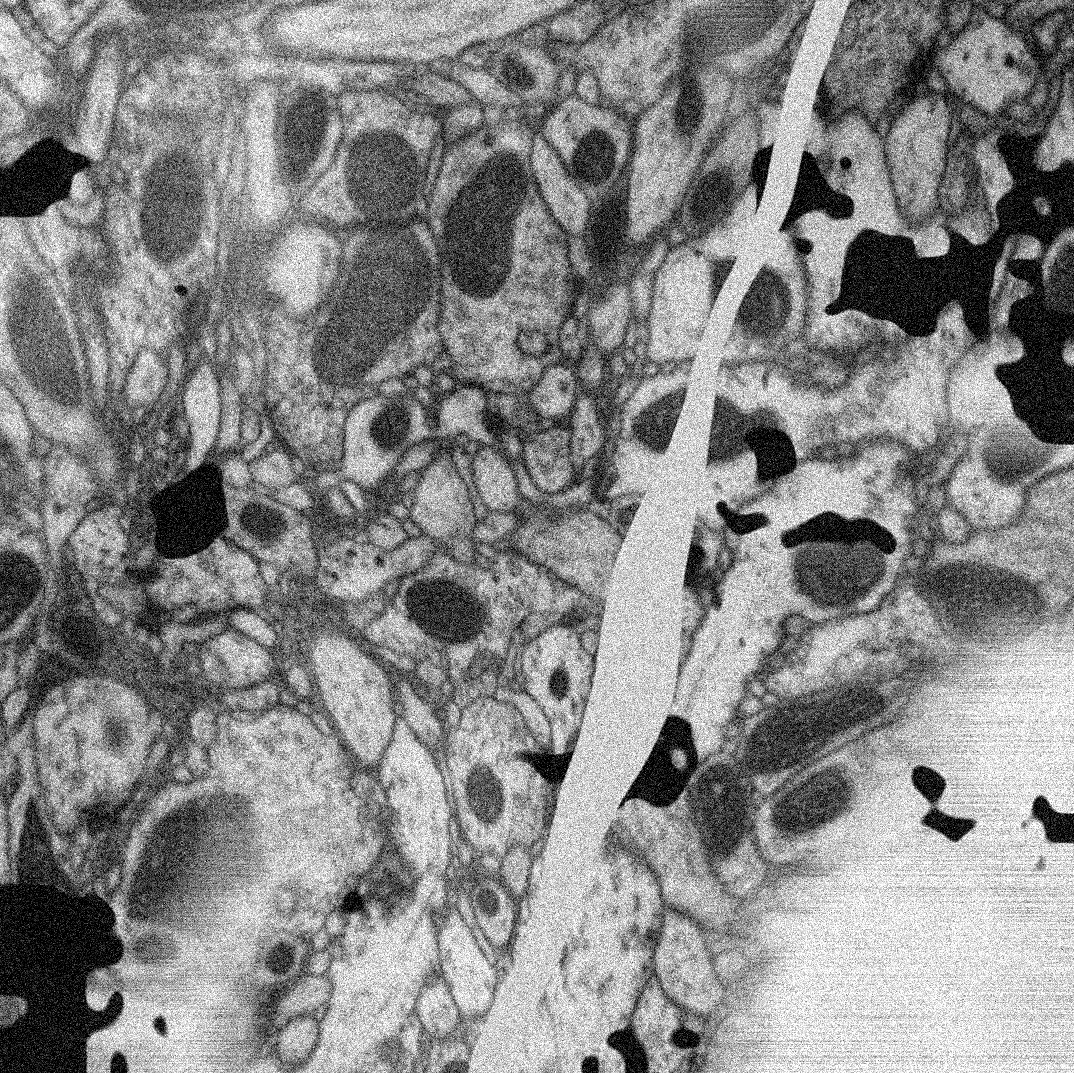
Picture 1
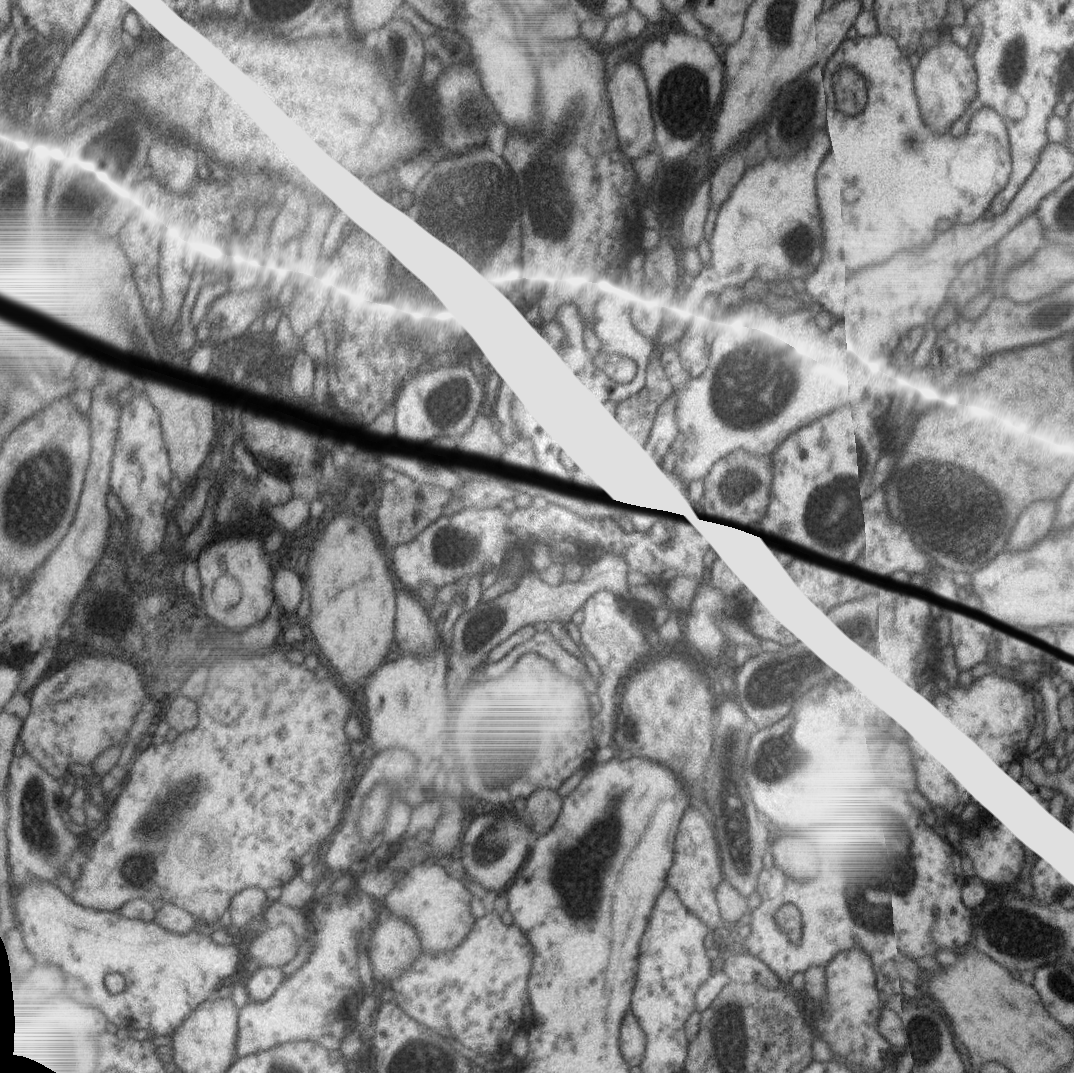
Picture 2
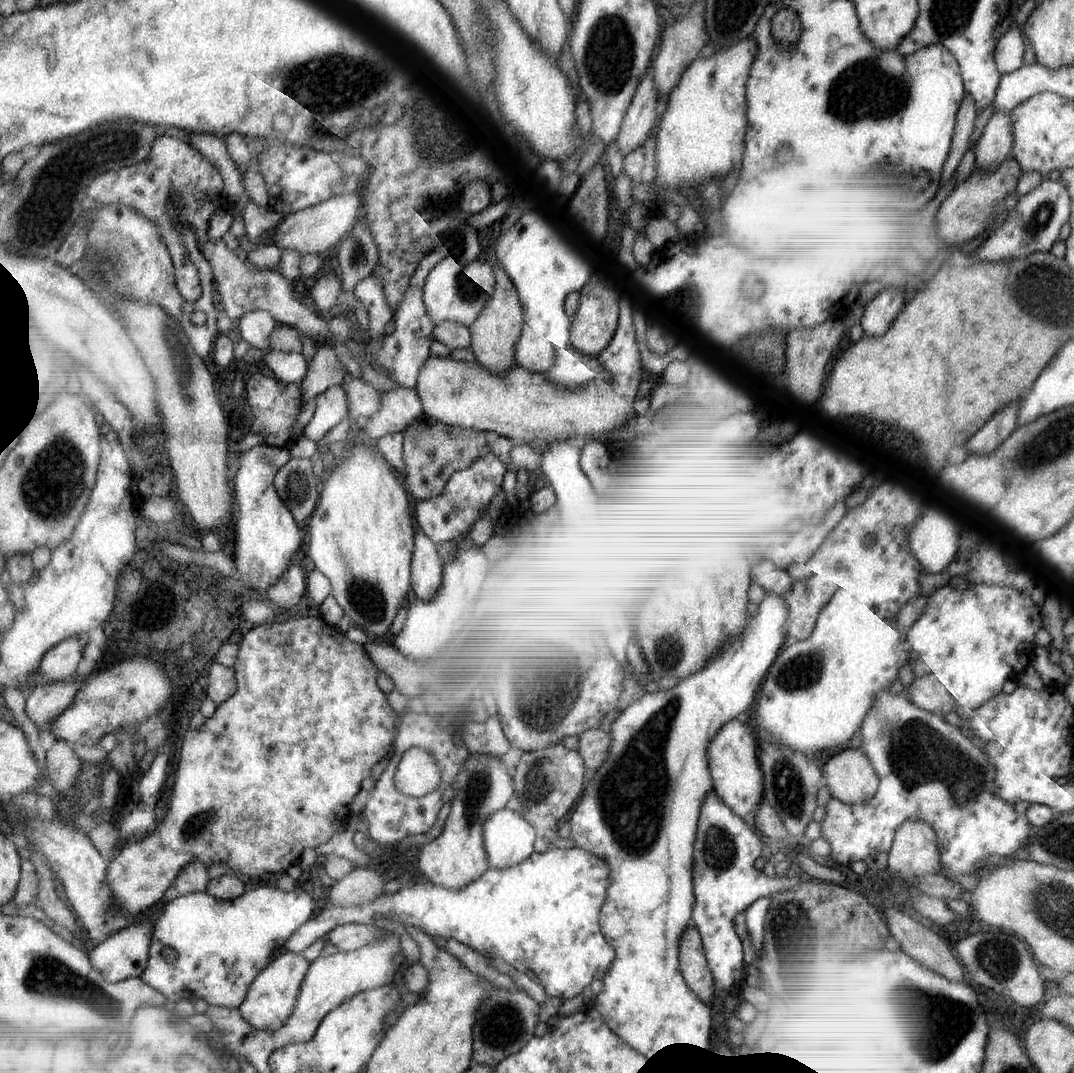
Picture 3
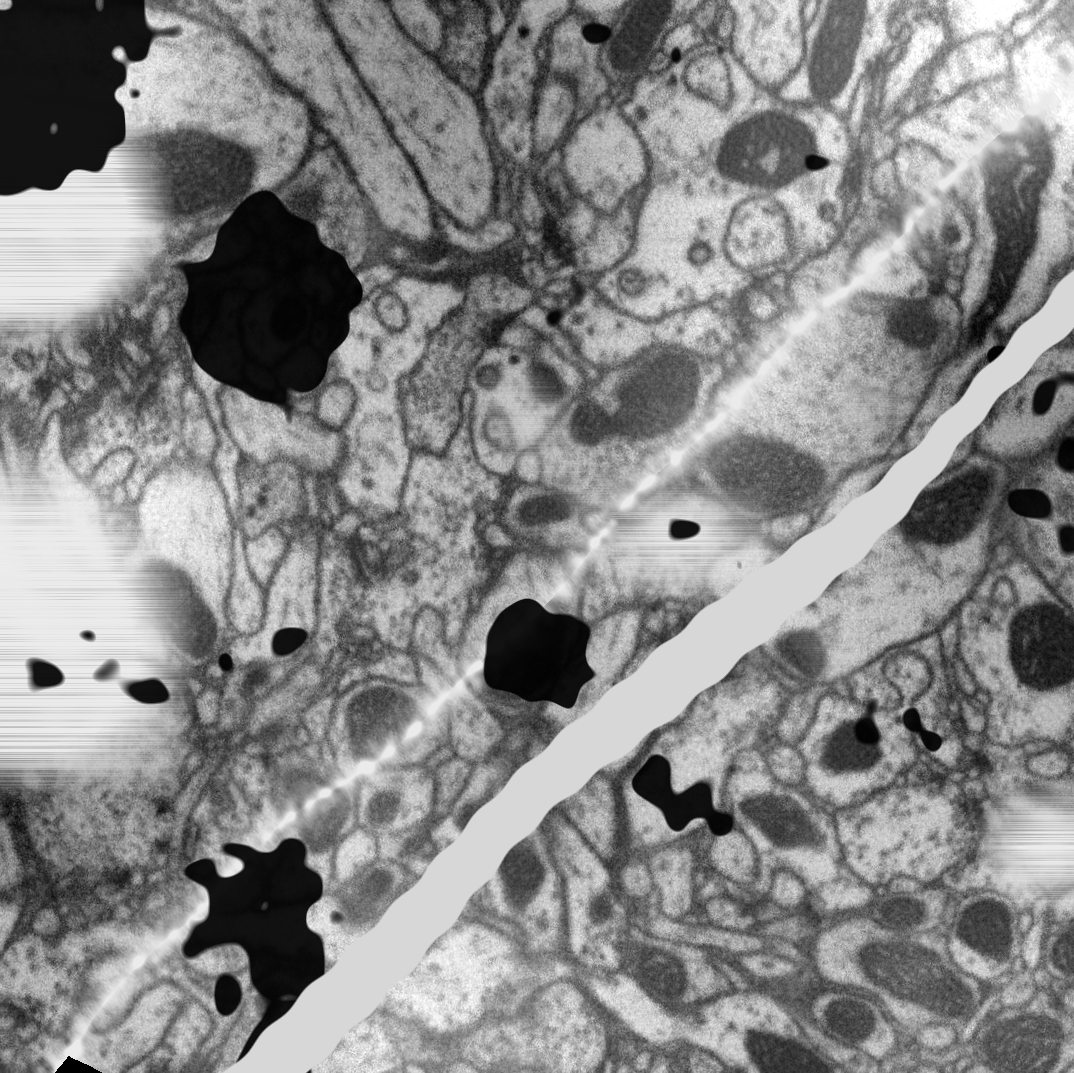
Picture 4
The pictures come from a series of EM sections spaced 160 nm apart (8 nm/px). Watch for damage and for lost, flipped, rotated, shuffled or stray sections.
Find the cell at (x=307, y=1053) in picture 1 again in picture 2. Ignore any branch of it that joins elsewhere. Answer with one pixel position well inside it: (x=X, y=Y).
(x=264, y=983)

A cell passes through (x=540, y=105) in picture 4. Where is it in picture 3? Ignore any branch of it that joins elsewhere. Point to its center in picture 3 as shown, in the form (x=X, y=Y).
(x=640, y=115)

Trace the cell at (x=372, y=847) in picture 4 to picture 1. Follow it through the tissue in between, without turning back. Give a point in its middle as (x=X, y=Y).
(x=470, y=977)

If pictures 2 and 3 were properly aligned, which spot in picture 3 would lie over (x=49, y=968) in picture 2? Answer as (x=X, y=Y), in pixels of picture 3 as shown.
(x=111, y=956)

